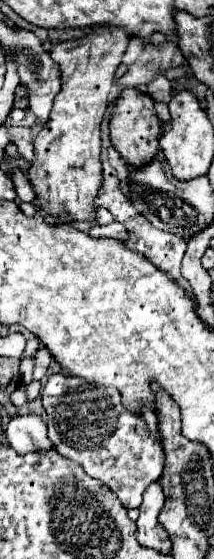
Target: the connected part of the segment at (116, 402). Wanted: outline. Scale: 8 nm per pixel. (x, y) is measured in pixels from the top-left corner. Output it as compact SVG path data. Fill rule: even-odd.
M56 373L42 389L48 437L54 449L80 463L84 471L108 487L144 487L158 481L164 467L160 441L148 431L142 415L132 415L112 387L94 387L86 379Z

